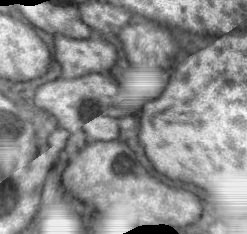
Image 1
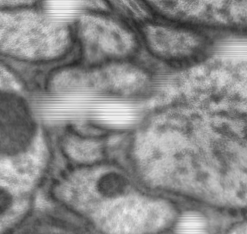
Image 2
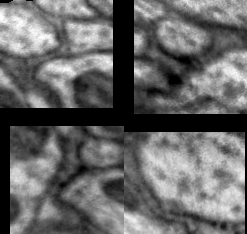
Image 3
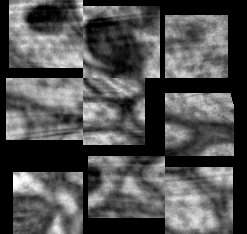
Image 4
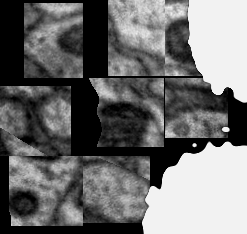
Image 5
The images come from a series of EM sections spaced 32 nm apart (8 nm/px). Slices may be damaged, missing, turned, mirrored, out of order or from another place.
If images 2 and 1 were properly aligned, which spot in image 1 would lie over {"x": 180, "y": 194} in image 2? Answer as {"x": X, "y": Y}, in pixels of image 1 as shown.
{"x": 200, "y": 188}

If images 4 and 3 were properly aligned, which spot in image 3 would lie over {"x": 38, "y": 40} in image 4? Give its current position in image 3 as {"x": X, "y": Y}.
{"x": 121, "y": 213}

